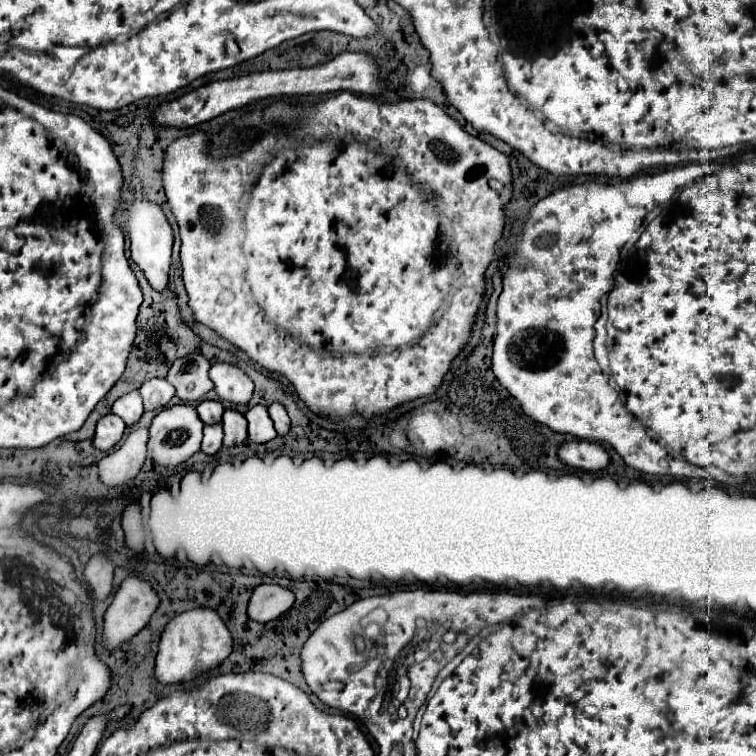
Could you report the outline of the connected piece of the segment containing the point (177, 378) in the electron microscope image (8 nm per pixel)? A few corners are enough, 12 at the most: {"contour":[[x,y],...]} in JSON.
{"contour":[[197,352],[177,358],[167,374],[177,398],[201,400],[213,382],[211,362]]}

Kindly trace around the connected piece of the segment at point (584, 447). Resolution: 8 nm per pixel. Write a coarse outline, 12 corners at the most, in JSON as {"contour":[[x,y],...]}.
{"contour":[[565,442],[559,458],[587,472],[611,462],[599,442]]}

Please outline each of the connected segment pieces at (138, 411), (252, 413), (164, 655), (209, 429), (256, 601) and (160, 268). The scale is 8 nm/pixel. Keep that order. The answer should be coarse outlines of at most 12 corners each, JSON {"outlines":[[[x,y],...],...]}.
{"outlines":[[[139,392],[117,398],[113,414],[121,416],[127,426],[143,414]],[[267,406],[249,408],[249,440],[261,442],[277,436]],[[211,608],[175,616],[155,678],[189,682],[223,662],[233,638]],[[221,424],[203,428],[205,454],[215,454],[223,444]],[[261,584],[251,594],[247,614],[271,622],[293,606],[291,590]],[[151,200],[119,212],[131,258],[155,290],[169,278],[173,230]]]}

